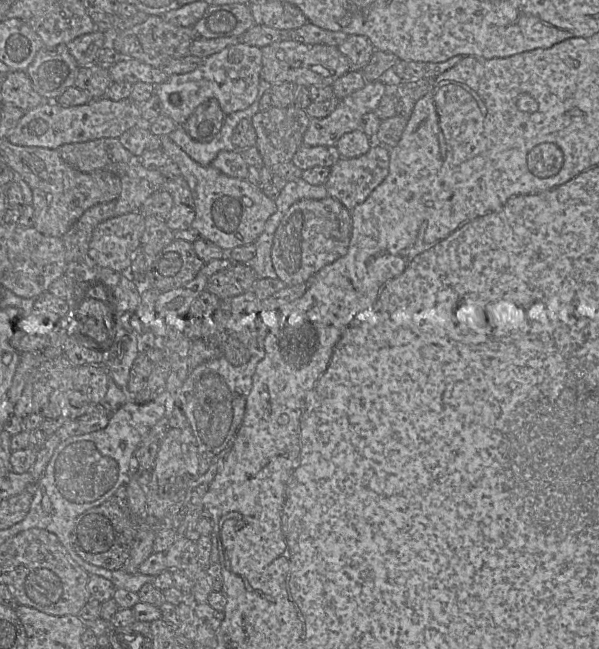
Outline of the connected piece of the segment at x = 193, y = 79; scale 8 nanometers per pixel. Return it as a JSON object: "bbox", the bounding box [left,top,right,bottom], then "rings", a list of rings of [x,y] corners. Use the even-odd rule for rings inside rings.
{"bbox":[155,43,262,125],"rings":[[[238,43],[206,59],[195,70],[170,76],[155,86],[162,105],[162,115],[182,125],[194,110],[210,99],[218,100],[225,115],[248,108],[256,99],[261,81],[262,53],[257,46]]]}

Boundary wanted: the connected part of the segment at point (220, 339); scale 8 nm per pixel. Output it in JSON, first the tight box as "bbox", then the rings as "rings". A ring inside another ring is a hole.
{"bbox":[212,290,262,366],"rings":[[[249,290],[238,296],[222,299],[212,315],[215,322],[213,340],[222,355],[235,366],[247,363],[257,348],[262,311],[261,301],[253,290]]]}

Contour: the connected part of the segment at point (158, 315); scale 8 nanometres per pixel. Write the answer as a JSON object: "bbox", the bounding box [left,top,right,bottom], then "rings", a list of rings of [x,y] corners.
{"bbox":[150,255,232,339],"rings":[[[228,255],[222,259],[214,259],[205,263],[197,276],[186,285],[159,293],[150,330],[159,339],[165,339],[170,328],[178,326],[178,321],[188,316],[191,304],[207,289],[209,278],[232,263]]]}

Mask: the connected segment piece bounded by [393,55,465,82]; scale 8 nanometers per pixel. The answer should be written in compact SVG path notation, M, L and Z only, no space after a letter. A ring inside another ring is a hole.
M456 55L444 62L415 62L400 60L393 67L394 77L399 82L418 79L434 79L459 63L465 55Z

